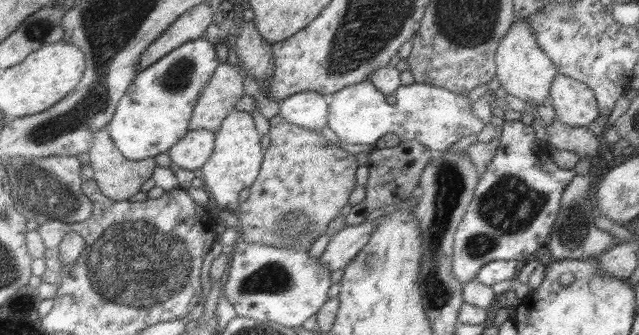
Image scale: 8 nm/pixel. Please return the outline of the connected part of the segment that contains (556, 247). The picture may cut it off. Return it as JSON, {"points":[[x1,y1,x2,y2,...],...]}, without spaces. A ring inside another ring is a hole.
{"points":[[576,174,570,183,563,189,560,198,560,207,557,211,552,231,549,235,545,249,548,249,552,260,561,259,587,259,603,254,608,248,617,244,617,239,607,231,599,230,593,223,595,212,593,212,593,202,591,200,591,178,587,175]]}

